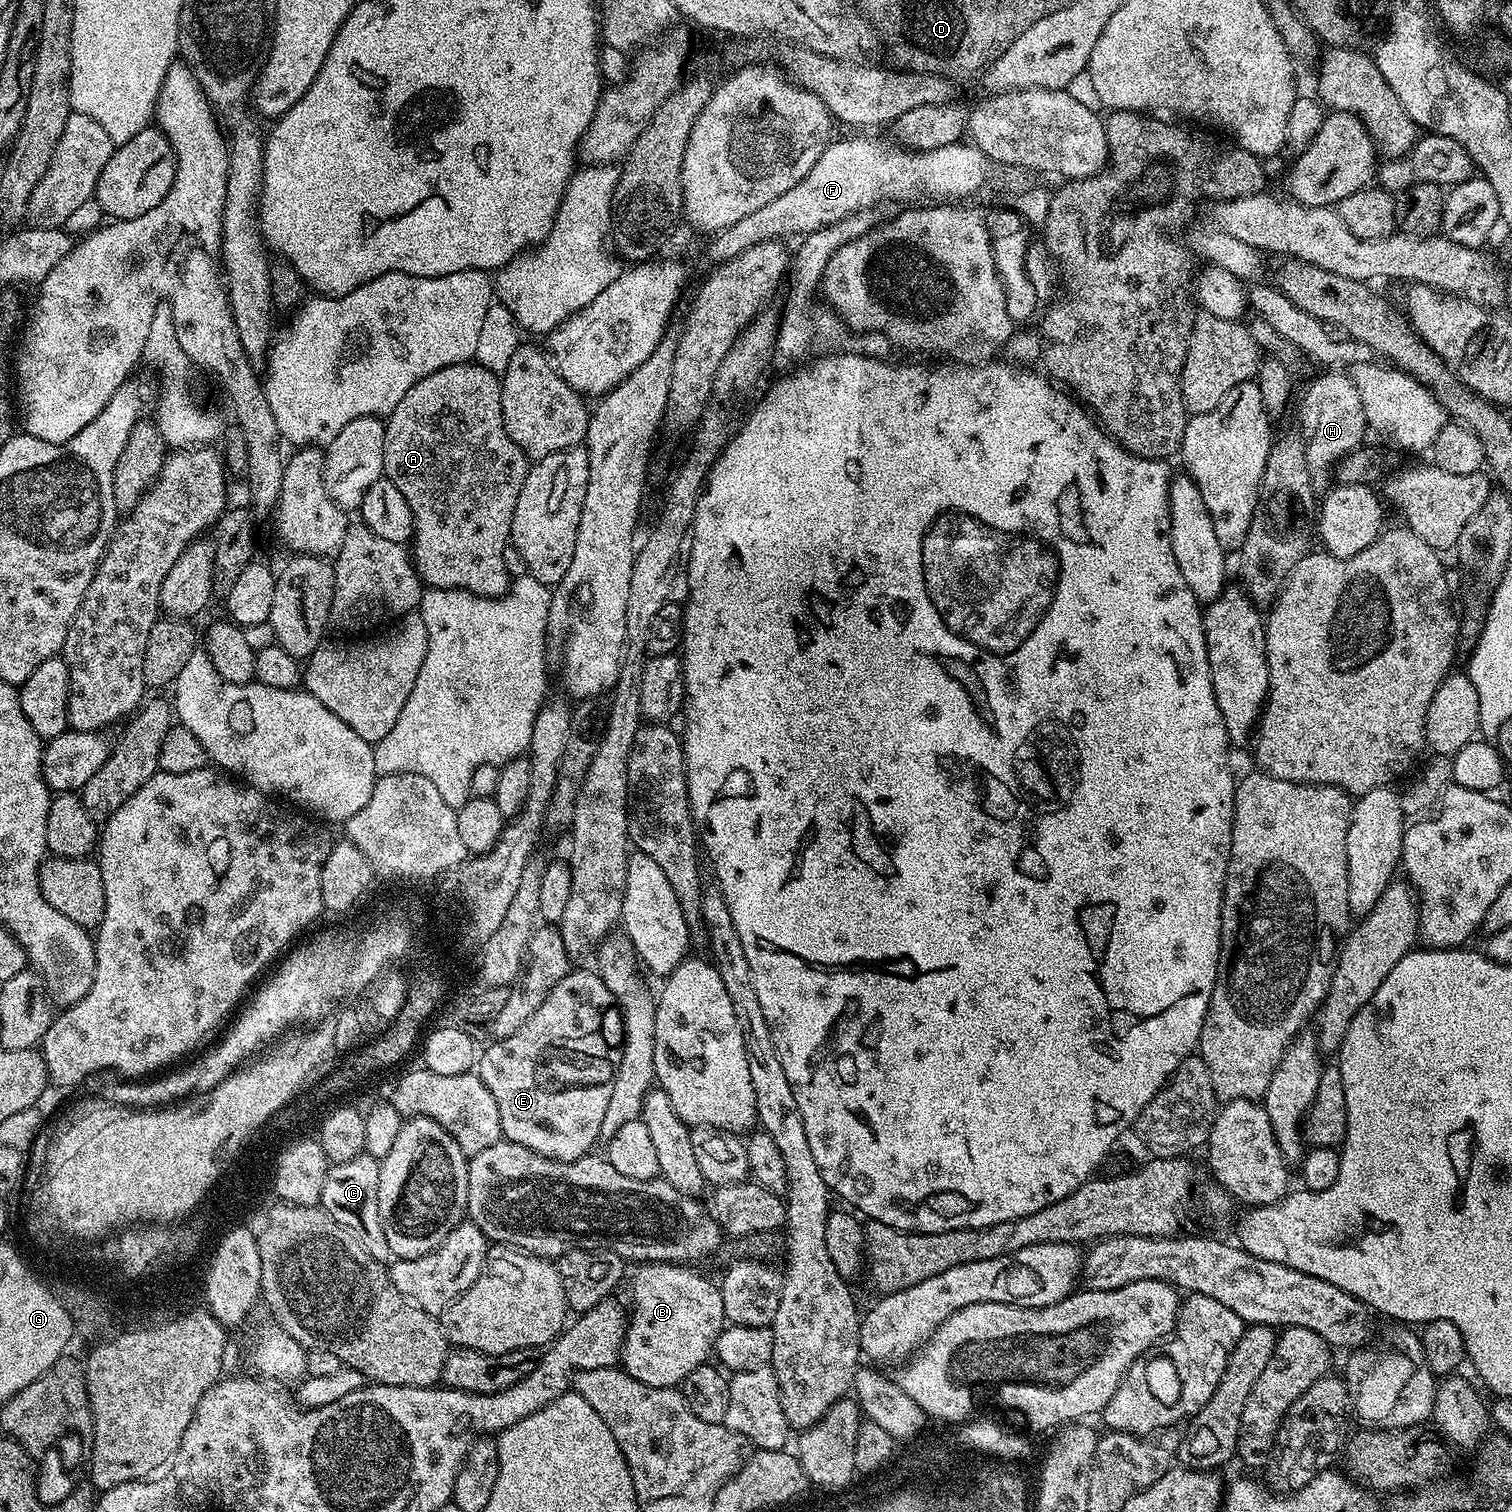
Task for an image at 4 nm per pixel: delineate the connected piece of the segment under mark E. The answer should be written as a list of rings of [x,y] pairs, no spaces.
[[[568,971],[566,978],[562,978],[562,982],[558,982],[558,986],[554,986],[554,990],[550,990],[550,994],[546,994],[546,1002],[542,1002],[542,1006],[538,1006],[538,1011],[530,1018],[530,1022],[526,1022],[526,1026],[522,1026],[522,1030],[518,1030],[505,1040],[493,1039],[492,1045],[485,1052],[483,1049],[478,1060],[478,1075],[482,1078],[482,1082],[486,1082],[486,1090],[490,1090],[490,1094],[494,1094],[494,1102],[498,1102],[503,1139],[514,1142],[518,1146],[526,1146],[546,1158],[554,1158],[567,1164],[572,1160],[589,1155],[595,1149],[592,1147],[595,1146],[596,1140],[601,1139],[602,1118],[606,1118],[606,1105],[610,1103],[610,1090],[614,1090],[616,1065],[620,1063],[621,1045],[618,1043],[618,1038],[623,1037],[624,1034],[624,1021],[616,1000],[610,994],[606,982],[602,982],[599,971],[591,971]]]

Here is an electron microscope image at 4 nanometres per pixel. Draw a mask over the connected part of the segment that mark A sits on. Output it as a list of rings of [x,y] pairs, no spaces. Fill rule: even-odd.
[[[477,362],[446,366],[442,370],[434,370],[422,382],[410,386],[406,390],[406,398],[394,406],[394,410],[386,417],[384,426],[384,476],[394,486],[398,486],[398,494],[406,498],[406,506],[412,511],[412,526],[414,535],[410,541],[410,555],[416,566],[416,573],[428,588],[462,588],[466,592],[473,592],[479,596],[502,596],[508,591],[510,575],[504,565],[504,551],[509,551],[512,535],[512,519],[514,506],[518,502],[518,494],[522,490],[522,482],[526,478],[530,467],[529,457],[510,438],[502,418],[502,398],[500,397],[501,377],[484,369]]]

